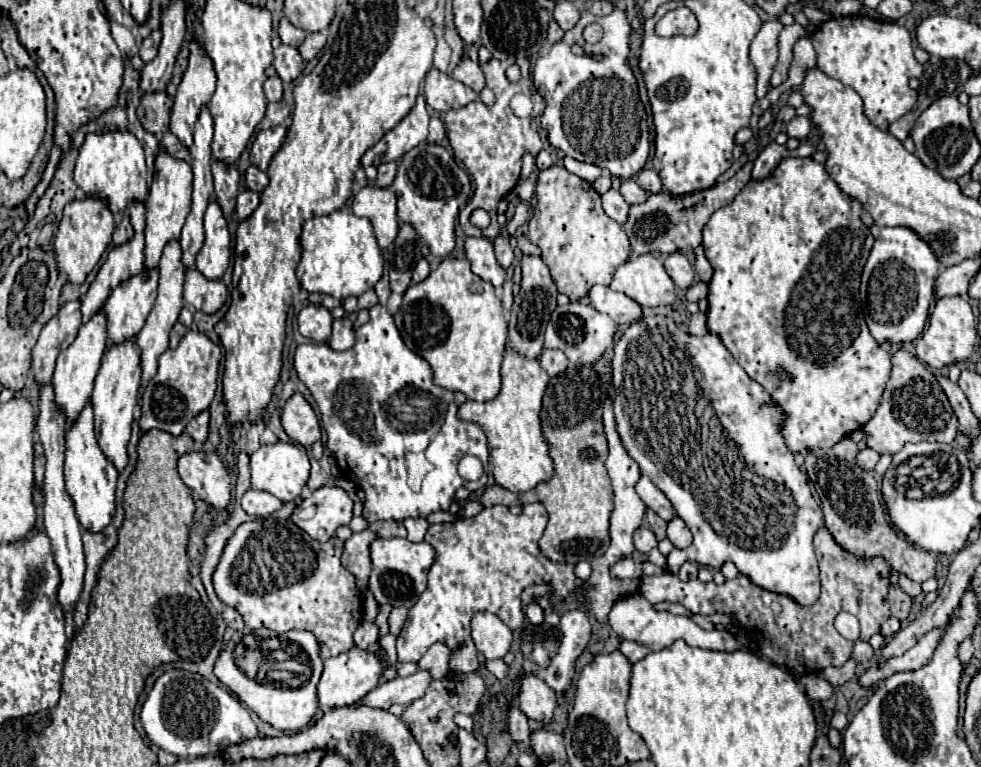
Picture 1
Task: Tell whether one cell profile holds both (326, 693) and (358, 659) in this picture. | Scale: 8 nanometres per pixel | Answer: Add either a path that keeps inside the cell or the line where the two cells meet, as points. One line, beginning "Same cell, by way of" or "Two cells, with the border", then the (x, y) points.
Same cell, by way of (346, 689)

